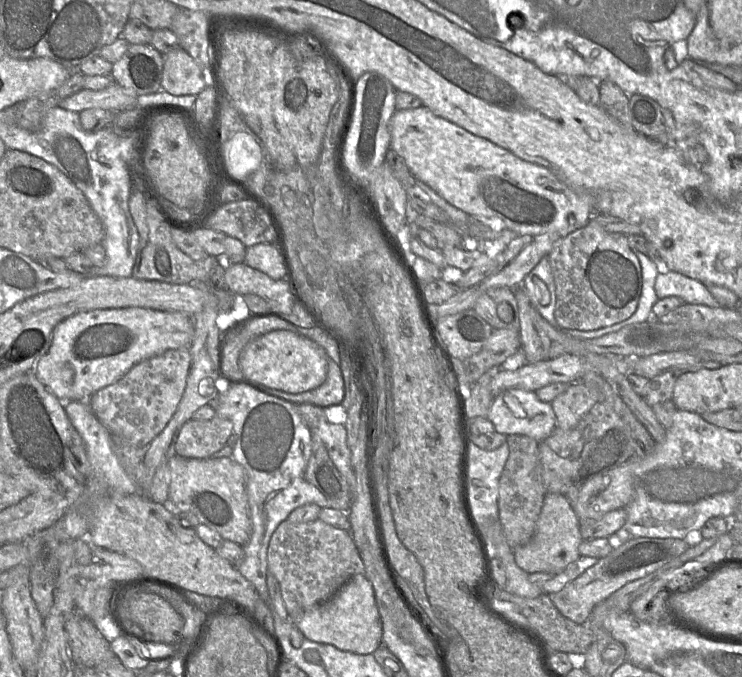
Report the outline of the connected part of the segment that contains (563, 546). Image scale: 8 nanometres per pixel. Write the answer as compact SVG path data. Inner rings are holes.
M548 493L544 497L532 539L514 550L516 564L527 573L557 573L564 570L580 556L582 542L579 519L567 498L561 494Z

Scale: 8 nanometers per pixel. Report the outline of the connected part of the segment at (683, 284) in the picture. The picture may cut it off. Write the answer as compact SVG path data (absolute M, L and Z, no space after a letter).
M662 269L655 281L655 291L658 299L676 296L689 304L721 306L702 282L675 271Z

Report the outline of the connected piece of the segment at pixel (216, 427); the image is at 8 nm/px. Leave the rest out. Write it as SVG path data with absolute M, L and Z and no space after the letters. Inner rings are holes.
M216 415L211 420L191 419L181 427L175 442L176 454L183 458L206 459L227 445L234 432L230 419Z

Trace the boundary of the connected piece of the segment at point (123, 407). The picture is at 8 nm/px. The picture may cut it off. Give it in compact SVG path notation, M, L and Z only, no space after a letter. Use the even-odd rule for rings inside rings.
M190 346L170 349L135 365L115 383L90 397L90 406L110 432L146 449L175 414L192 365Z

